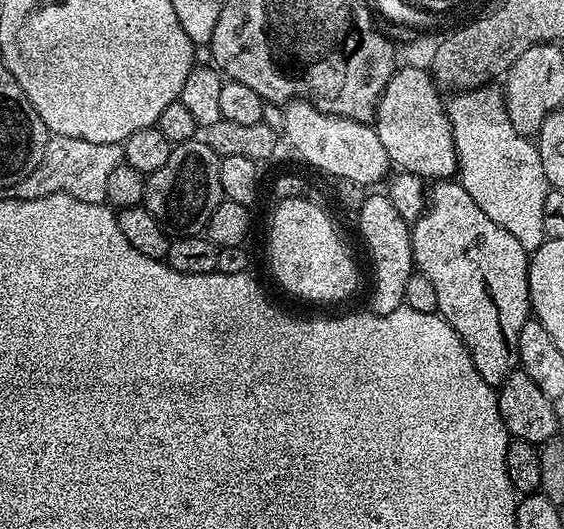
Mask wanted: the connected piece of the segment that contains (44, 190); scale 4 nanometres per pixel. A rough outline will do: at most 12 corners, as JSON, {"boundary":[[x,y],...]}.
{"boundary":[[51,135],[29,198],[106,200],[121,144]]}

